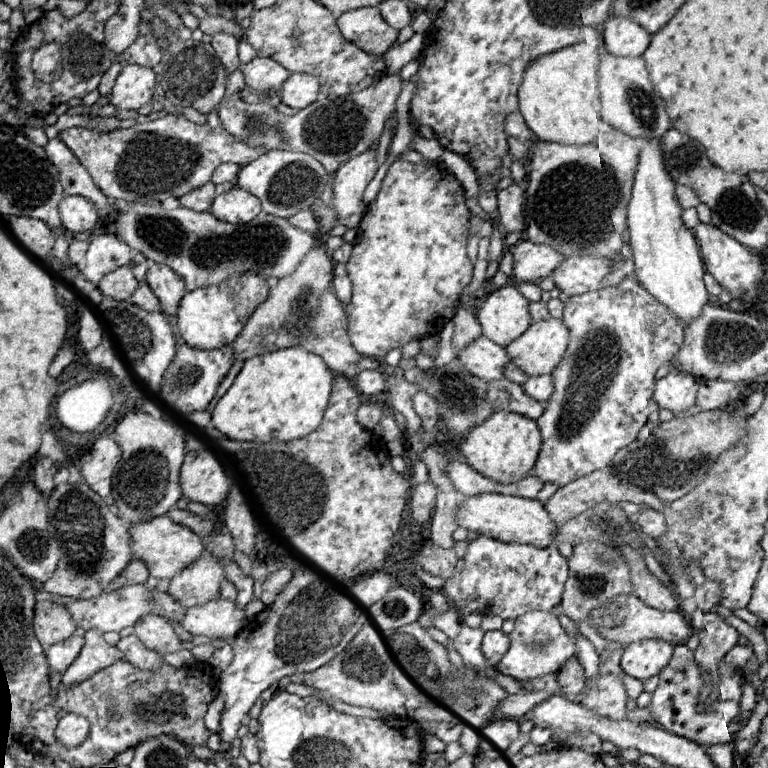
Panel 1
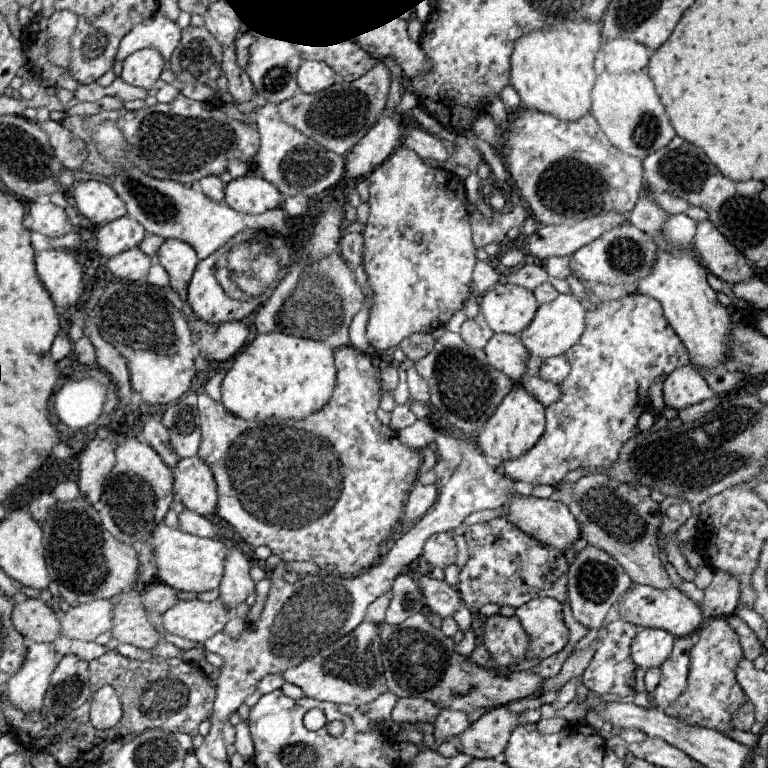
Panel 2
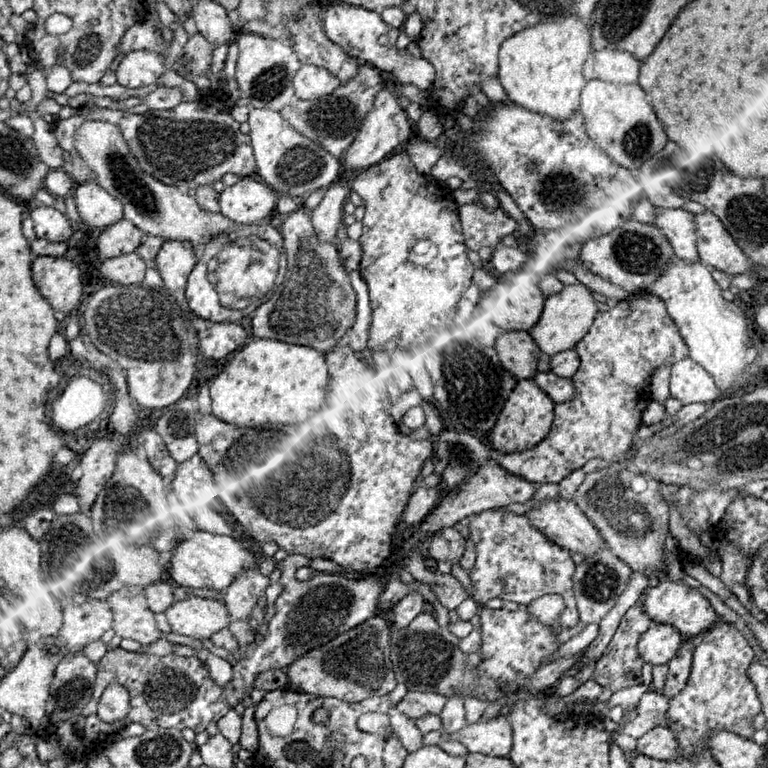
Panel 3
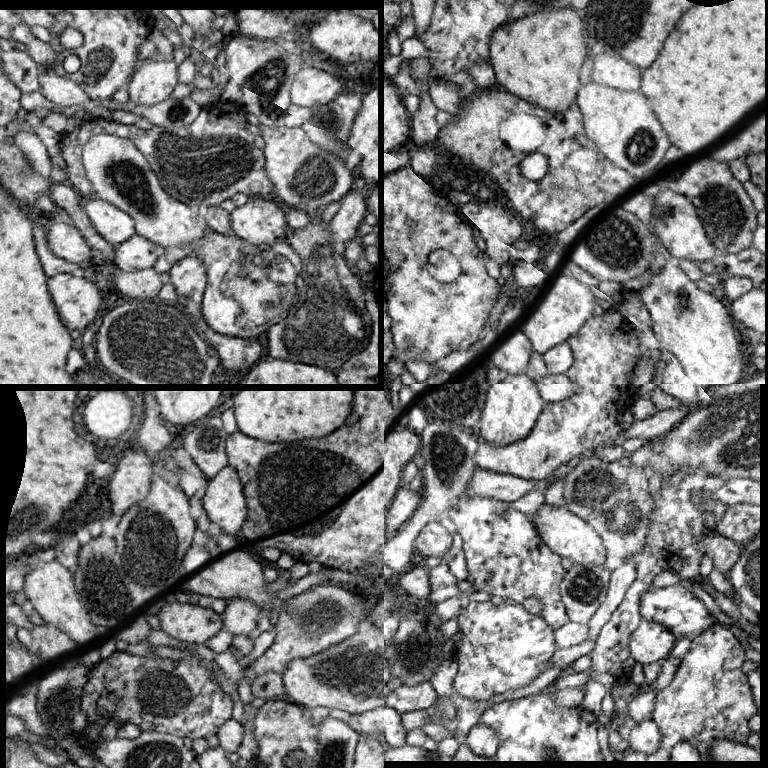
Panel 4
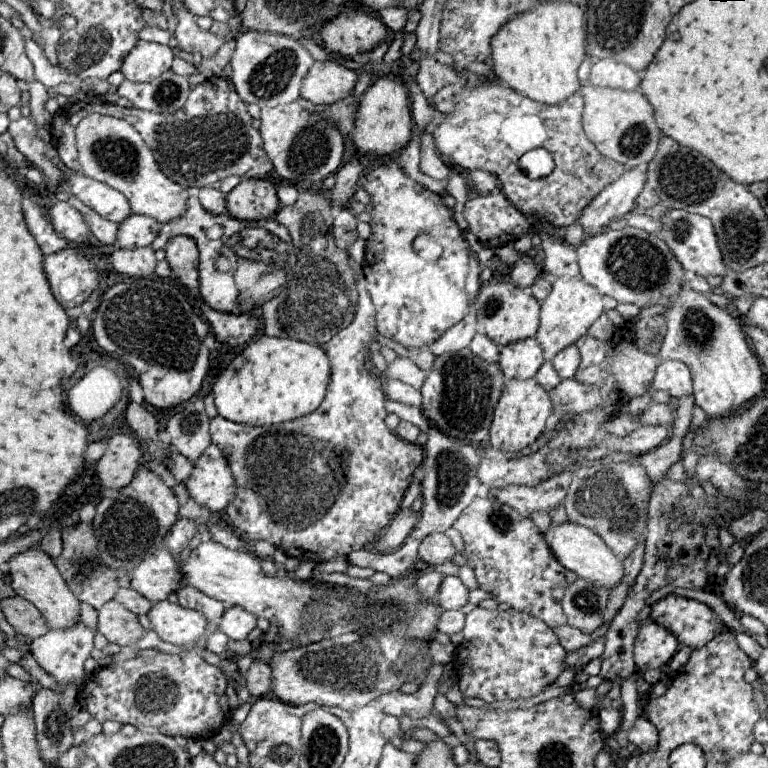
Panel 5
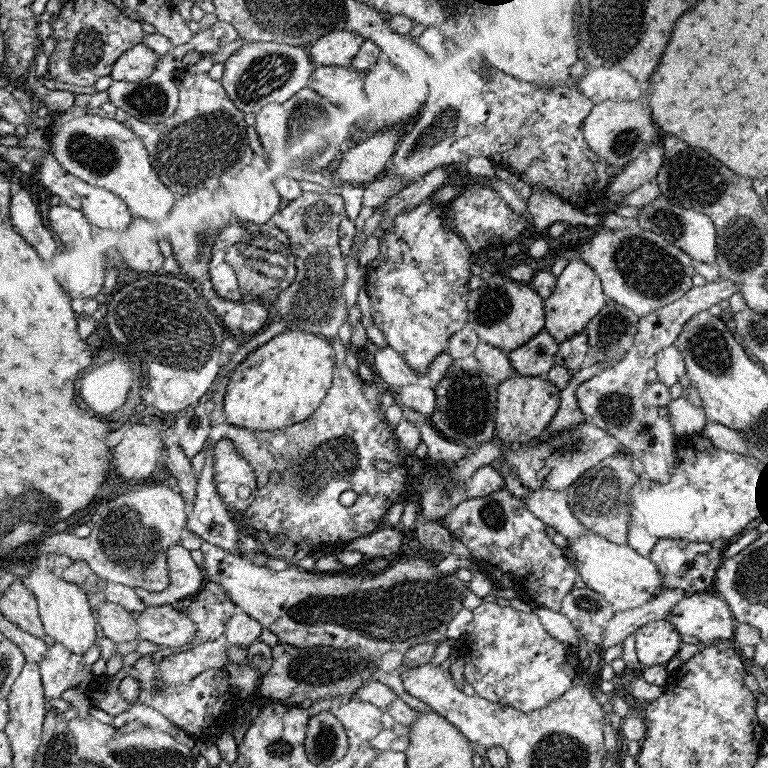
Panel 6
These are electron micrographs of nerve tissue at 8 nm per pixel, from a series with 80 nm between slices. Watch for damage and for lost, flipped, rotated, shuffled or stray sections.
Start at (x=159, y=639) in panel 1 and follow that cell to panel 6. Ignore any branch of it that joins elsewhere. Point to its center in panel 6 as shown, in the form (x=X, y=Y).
(x=116, y=624)

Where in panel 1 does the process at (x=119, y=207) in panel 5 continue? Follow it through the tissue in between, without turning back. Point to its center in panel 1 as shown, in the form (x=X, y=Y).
(x=78, y=215)

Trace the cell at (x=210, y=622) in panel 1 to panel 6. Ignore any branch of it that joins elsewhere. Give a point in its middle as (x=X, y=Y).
(x=164, y=626)

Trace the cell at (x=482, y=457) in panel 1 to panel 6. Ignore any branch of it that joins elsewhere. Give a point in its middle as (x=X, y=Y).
(x=525, y=406)

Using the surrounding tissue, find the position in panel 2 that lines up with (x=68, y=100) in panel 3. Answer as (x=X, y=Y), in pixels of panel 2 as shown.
(x=74, y=96)

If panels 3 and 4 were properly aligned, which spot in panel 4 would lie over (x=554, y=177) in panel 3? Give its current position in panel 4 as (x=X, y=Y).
(x=558, y=178)

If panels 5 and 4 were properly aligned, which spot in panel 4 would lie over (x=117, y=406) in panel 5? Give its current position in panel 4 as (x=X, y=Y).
(x=135, y=424)

